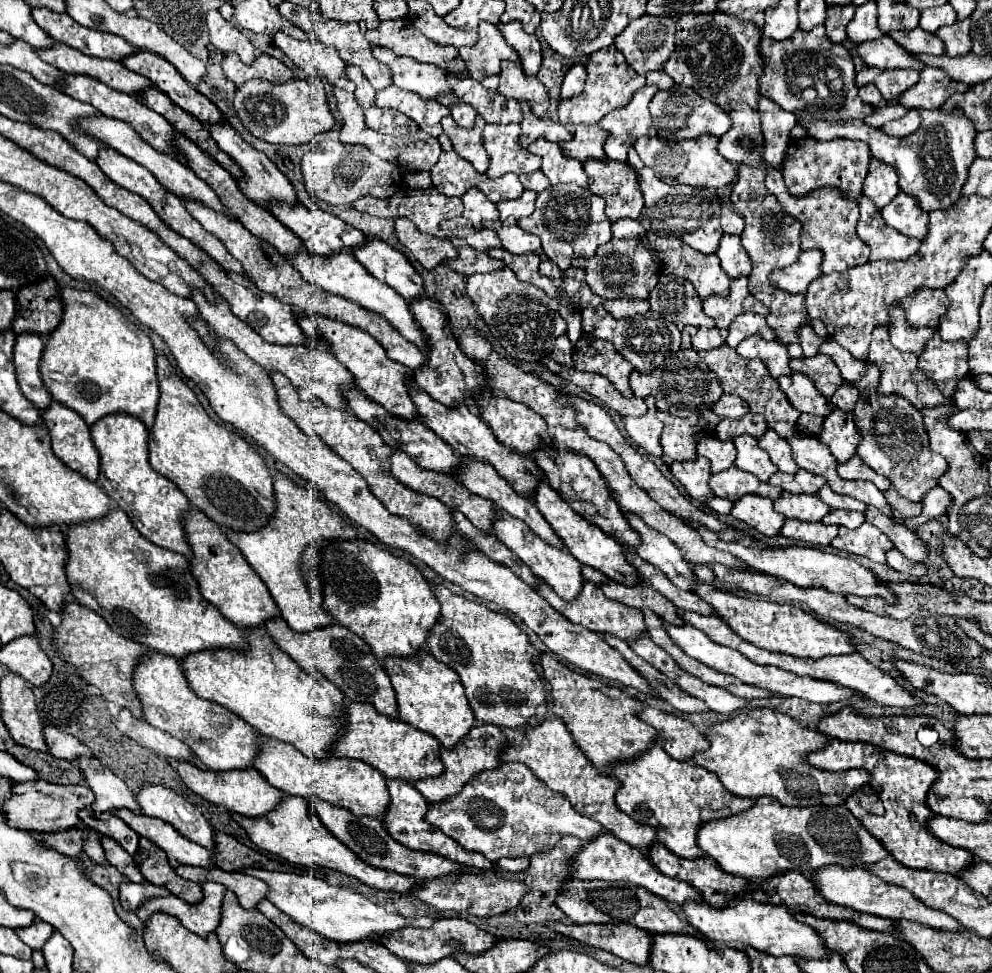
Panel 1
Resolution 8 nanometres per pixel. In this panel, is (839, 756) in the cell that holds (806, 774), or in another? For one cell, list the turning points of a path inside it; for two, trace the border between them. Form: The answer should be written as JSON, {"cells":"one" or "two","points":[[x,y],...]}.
{"cells":"two","points":[[831,739],[828,747],[813,753],[808,758],[808,762],[813,767],[832,772],[857,770],[858,768],[866,769],[872,775],[872,779]]}

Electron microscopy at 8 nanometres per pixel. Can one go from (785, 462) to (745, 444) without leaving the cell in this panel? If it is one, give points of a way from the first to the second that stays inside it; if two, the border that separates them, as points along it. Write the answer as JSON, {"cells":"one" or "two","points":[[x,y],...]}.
{"cells":"two","points":[[758,438],[758,444],[761,446],[761,449],[764,449],[767,452],[767,455],[769,455],[771,461],[778,467],[778,470]]}

